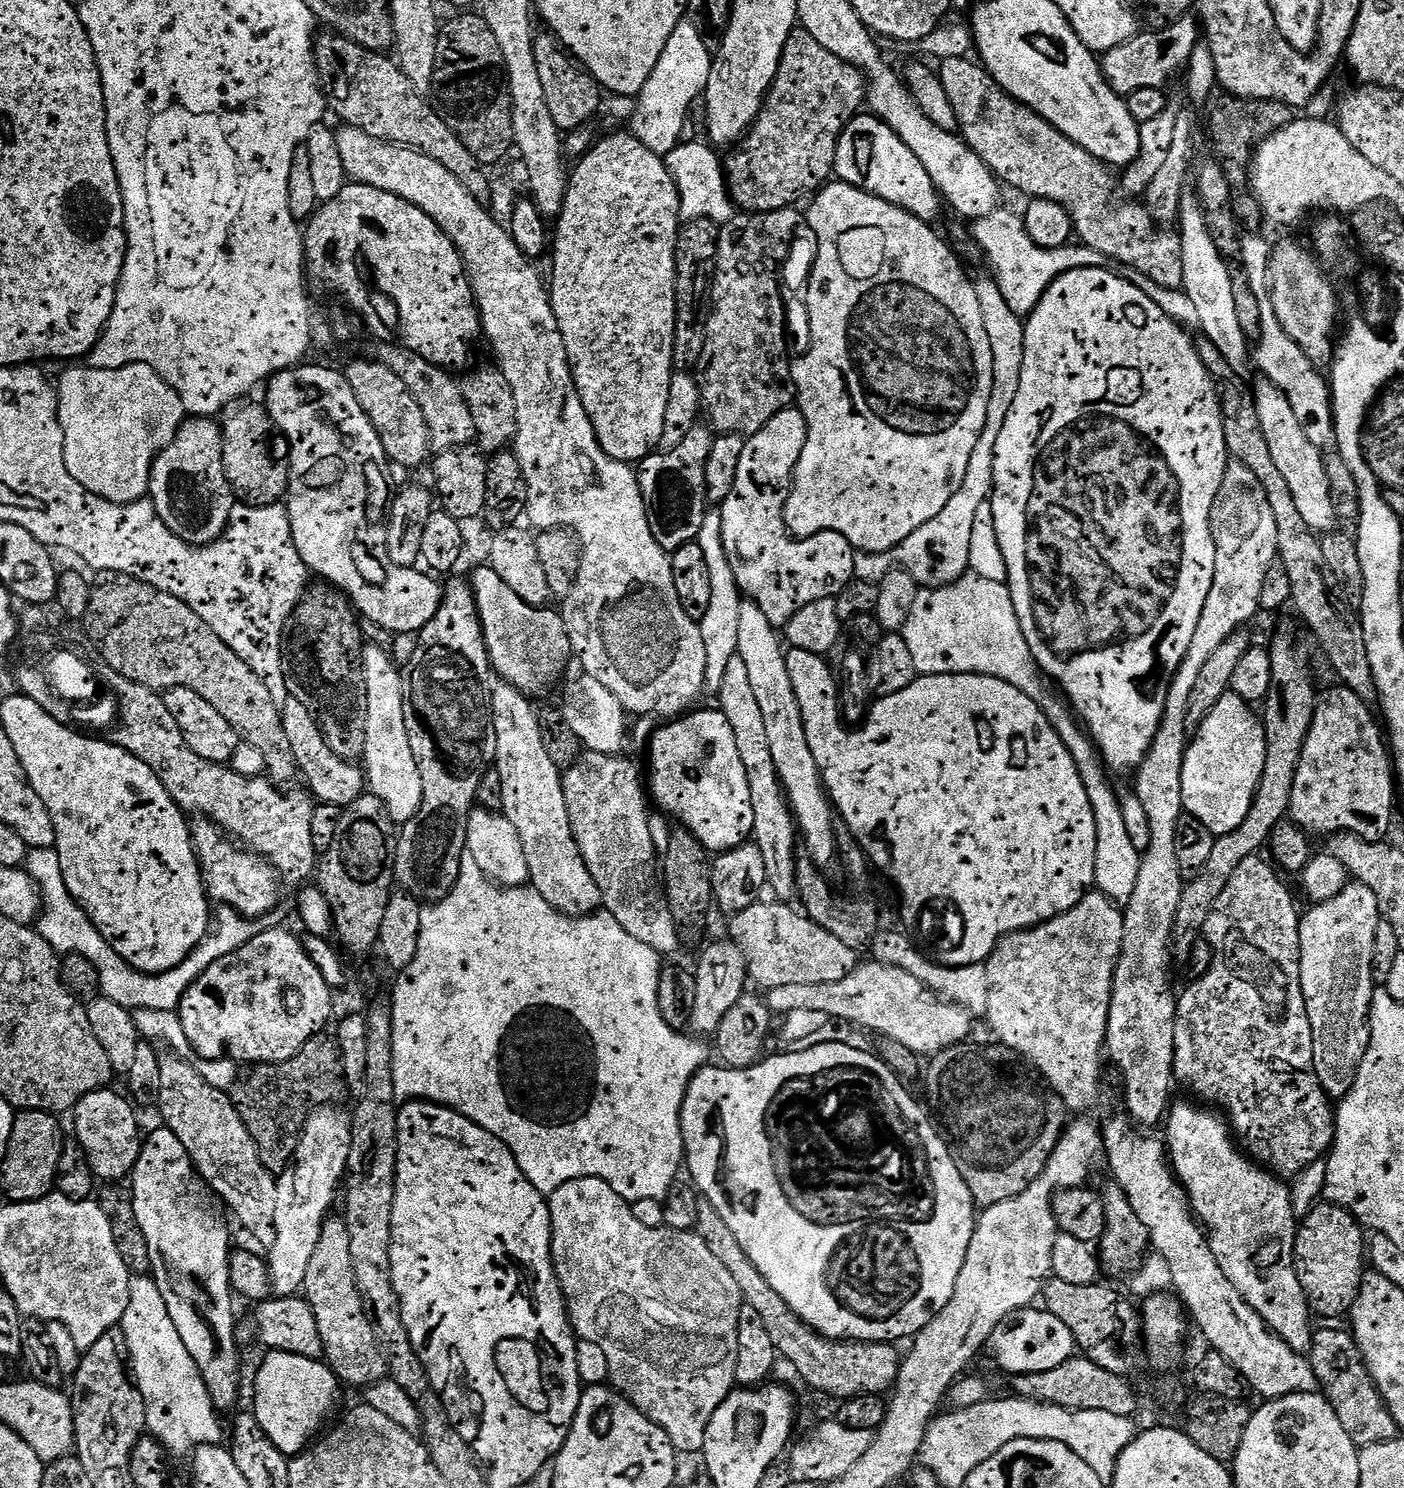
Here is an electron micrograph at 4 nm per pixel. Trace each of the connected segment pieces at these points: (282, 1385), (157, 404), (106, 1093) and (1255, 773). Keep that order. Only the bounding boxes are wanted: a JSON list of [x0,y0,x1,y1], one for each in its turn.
[[254,1351,338,1458],[54,364,186,504],[74,1087,142,1182],[1182,690,1266,836]]

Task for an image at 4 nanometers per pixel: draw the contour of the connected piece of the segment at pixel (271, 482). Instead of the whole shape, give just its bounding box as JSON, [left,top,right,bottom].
[218,398,288,504]

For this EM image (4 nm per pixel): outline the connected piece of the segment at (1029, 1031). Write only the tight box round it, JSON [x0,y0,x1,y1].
[986,890,1123,1114]

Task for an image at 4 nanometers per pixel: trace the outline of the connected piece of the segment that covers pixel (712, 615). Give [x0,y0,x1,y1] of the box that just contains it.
[696,508,744,695]

